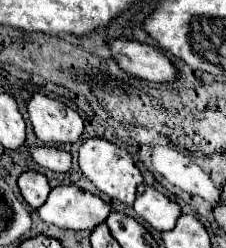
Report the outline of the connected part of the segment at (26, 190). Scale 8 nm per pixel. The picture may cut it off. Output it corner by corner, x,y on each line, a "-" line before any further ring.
26,171
18,177
18,187
20,187
20,193
22,197
26,199
26,203
32,207
32,209
38,209
48,193
50,193
50,185
46,181
46,177
38,171

